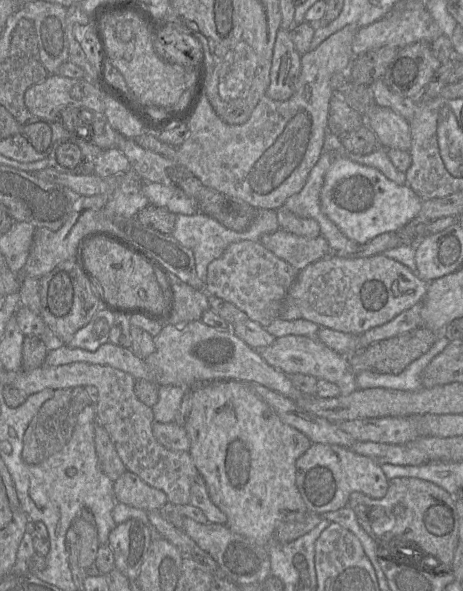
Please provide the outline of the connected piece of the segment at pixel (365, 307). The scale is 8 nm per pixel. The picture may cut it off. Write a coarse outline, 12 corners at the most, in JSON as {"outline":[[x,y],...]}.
{"outline":[[382,254],[298,272],[280,317],[360,335],[427,282]]}

